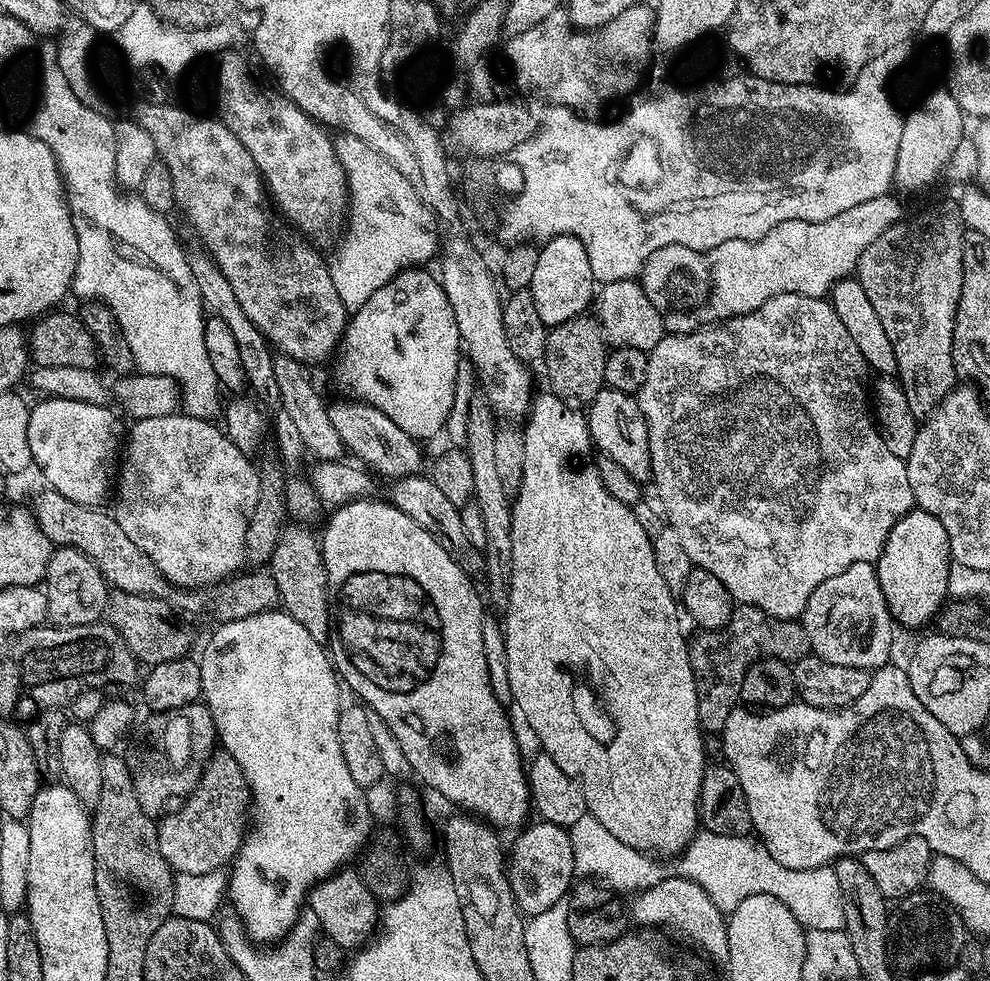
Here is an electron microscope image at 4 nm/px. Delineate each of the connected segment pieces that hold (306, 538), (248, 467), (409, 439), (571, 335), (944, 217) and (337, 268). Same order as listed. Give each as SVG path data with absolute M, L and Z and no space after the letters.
M292 522L281 530L270 561L270 574L280 591L283 611L304 627L310 638L324 642L332 628L328 571L324 568L324 556L320 553L317 533L315 536L308 528L303 523Z
M177 414L135 421L126 432L126 447L114 488L118 526L177 588L203 588L227 580L241 571L240 563L246 560L247 524L258 503L260 482L257 465L252 462L234 446L223 427L212 420Z
M343 398L327 405L328 417L338 430L338 438L342 438L345 449L357 456L359 463L368 472L377 477L388 476L392 480L400 480L404 476L414 476L421 471L421 445L406 430L401 430L396 423L390 422L382 410L363 403L355 398Z
M595 315L575 316L570 318L570 322L551 325L548 329L546 350L542 361L542 367L548 371L548 380L552 383L551 391L572 402L592 401L606 386L604 379L609 351L610 345L604 339Z
M955 203L940 204L937 208L932 208L929 212L920 212L917 216L904 218L890 226L884 233L878 235L874 242L870 242L870 246L866 246L866 250L862 250L862 258L858 258L854 276L859 280L862 289L866 290L866 295L870 298L871 305L874 306L875 313L878 314L879 321L882 322L883 329L886 332L890 343L894 348L894 355L897 359L896 376L899 379L902 390L906 394L906 402L910 402L910 410L914 410L914 414L918 418L927 418L939 404L946 398L946 394L951 392L958 384L958 373L956 371L956 363L952 357L954 350L954 322L956 321L956 311L958 310L958 298L962 294L962 250L964 249L965 234L964 219L960 217L959 207Z
M347 134L337 135L334 143L338 162L342 162L342 170L348 179L350 207L346 212L348 233L345 234L344 241L337 246L336 257L330 260L330 267L334 278L334 290L338 290L342 306L351 314L360 309L362 302L366 302L366 298L370 298L374 290L389 284L399 272L403 272L406 268L427 265L427 260L437 255L438 224L434 219L434 213L418 198L411 182L389 160L382 158L382 154L366 146L366 142L362 142L360 138Z

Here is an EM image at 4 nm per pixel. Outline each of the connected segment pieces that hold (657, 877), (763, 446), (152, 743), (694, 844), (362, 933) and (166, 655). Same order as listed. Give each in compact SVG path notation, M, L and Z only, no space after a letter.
M590 814L574 822L574 826L568 829L568 837L570 846L574 846L574 870L577 877L591 878L617 893L620 891L627 894L658 886L658 882L664 880L666 869L663 859L634 850L634 846L626 846L626 842L618 842L618 838L614 838L614 834L610 834L606 826L602 826L602 822Z
M778 294L758 310L735 316L710 328L697 332L673 332L665 334L648 353L646 382L642 382L638 399L646 418L650 434L650 458L652 480L660 491L664 512L668 515L667 527L678 530L678 538L693 565L710 570L730 590L736 604L749 604L779 620L796 620L803 617L810 594L826 578L842 574L854 562L873 563L882 554L893 526L907 512L913 511L916 499L910 490L908 466L898 454L890 454L886 442L882 442L870 411L870 392L864 389L864 379L870 369L850 333L827 299L802 294Z
M203 702L178 706L178 710L152 712L141 724L139 721L135 725L127 748L126 759L130 778L134 782L134 794L138 794L138 803L148 816L163 817L173 805L195 790L204 767L208 765L213 752L217 751L214 718Z
M703 830L692 837L675 864L675 875L698 882L698 886L710 894L710 902L722 913L730 914L738 902L750 894L770 894L786 905L805 930L841 930L844 927L844 903L835 867L790 870L779 864L759 839L723 836Z
M341 870L327 876L321 882L313 886L311 892L306 897L307 907L314 910L314 914L318 914L318 922L320 923L320 931L327 939L334 941L338 947L345 950L356 950L373 939L374 933L378 928L378 901L376 895L362 883L359 875L352 870Z
M116 590L111 593L106 612L108 616L112 615L110 617L112 627L124 639L126 646L141 665L174 662L189 655L188 636L178 625L172 624L173 613L166 601Z

